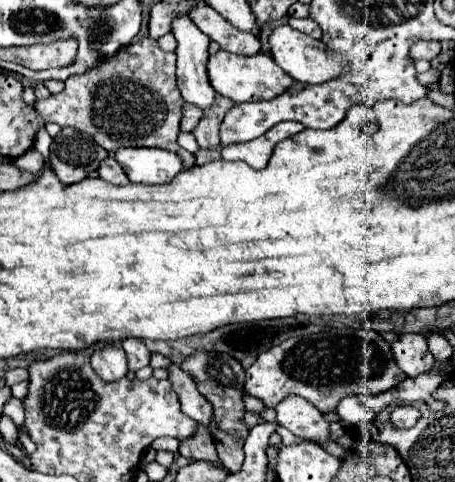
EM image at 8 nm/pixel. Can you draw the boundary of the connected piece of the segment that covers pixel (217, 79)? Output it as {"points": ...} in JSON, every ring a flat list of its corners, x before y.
{"points":[[216,52,208,58,208,76,214,90,234,102,258,102,258,100,272,100,274,96,286,92,294,86,294,78,288,76,270,54,256,54,250,58,244,56,232,56,230,52]]}

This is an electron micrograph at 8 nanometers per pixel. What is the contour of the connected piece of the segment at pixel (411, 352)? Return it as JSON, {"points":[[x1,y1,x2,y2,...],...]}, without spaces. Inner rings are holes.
{"points":[[402,334,396,342,392,342,392,352,396,362,408,376,418,376,430,372,434,368,434,356,428,350,426,336,422,334]]}

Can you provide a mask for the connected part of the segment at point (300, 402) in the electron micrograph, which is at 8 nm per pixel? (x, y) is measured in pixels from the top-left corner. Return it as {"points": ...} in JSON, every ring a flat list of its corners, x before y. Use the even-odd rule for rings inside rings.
{"points":[[300,396,282,400,276,406,276,414,278,424,296,436,312,438,316,442,324,442,328,438,328,422,322,418,322,412,316,412,316,408]]}

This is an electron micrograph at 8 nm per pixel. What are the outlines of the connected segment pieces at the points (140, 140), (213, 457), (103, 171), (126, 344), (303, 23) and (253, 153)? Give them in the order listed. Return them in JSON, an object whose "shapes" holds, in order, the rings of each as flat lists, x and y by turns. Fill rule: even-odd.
{"shapes":[[[144,38,122,48,100,68,84,76,72,76,60,94,36,100,36,112,46,122,88,132,108,152,116,152,124,146,156,146,176,152,184,168,192,168,196,164,194,154,180,148,176,142,184,100,176,88,174,66,176,52,164,52,156,40],[108,68,112,68,112,76,108,76]],[[198,426,198,432,192,440,184,440,180,442,180,454,188,460,196,460,196,462,210,462,214,466,222,466,220,458,218,458,218,452,214,448,214,442,212,438,208,438,208,432,204,432,204,428]],[[108,156,100,162,100,168,98,168,98,174,102,180,110,182,110,184,128,184,128,176,124,174,124,170,120,168,120,164,116,162,114,156]],[[128,338,128,340,124,340,122,348,128,354,128,366,130,366,130,370,136,372,136,370,148,366,152,352,146,348,146,344,140,338]],[[288,18,288,26,292,26,294,30,300,30,312,38,322,38,322,32,312,18]],[[280,122,274,128,270,128,264,136,254,138,252,142,242,142,242,144,232,144,222,148,222,160,228,162,236,162,242,160,246,164,250,164,252,168,264,168,264,164,268,162,274,146,298,132,304,130,304,124,298,122]]]}

